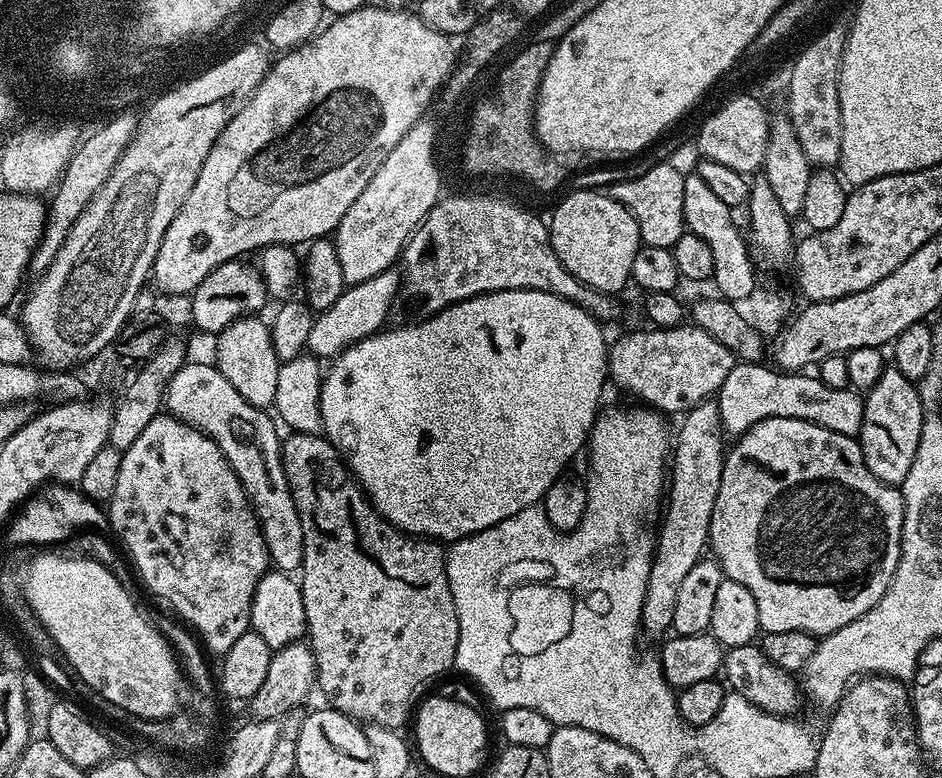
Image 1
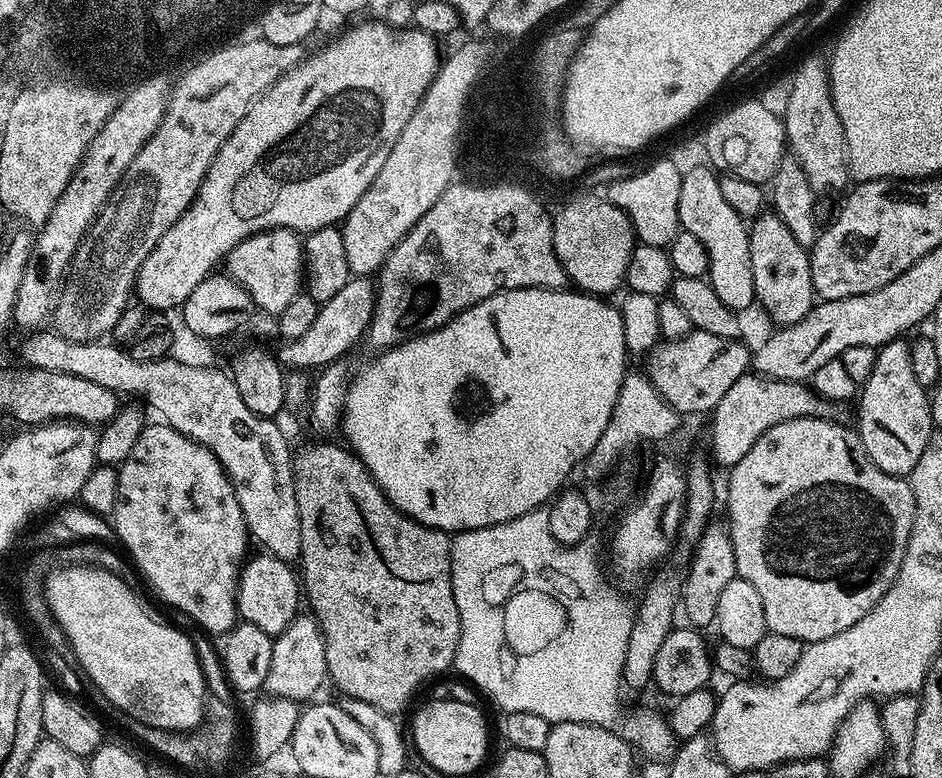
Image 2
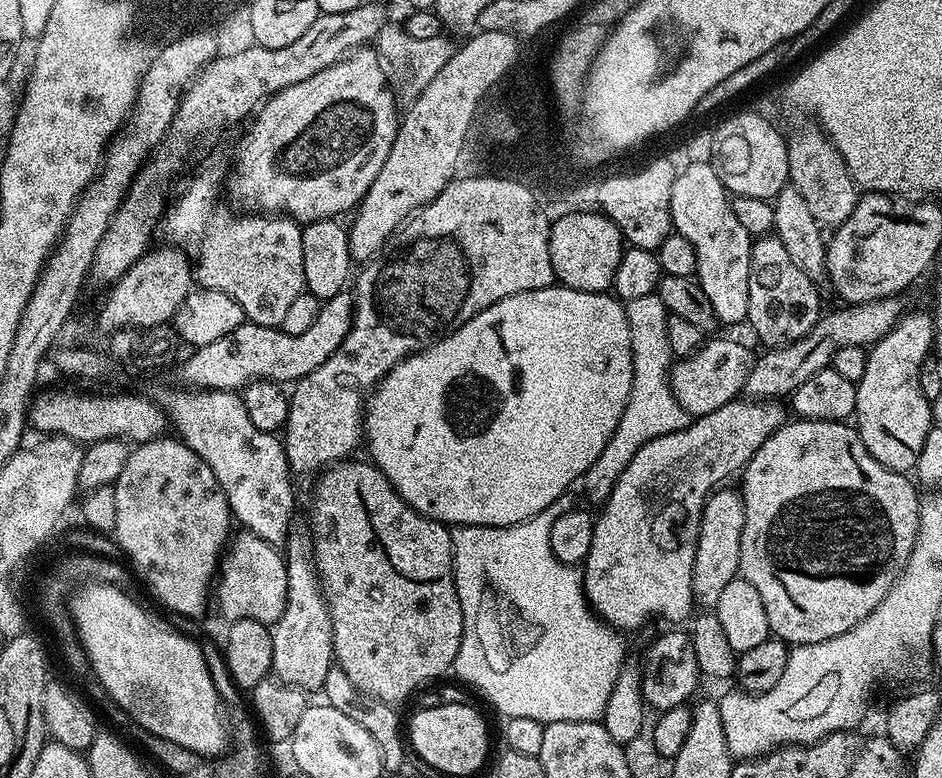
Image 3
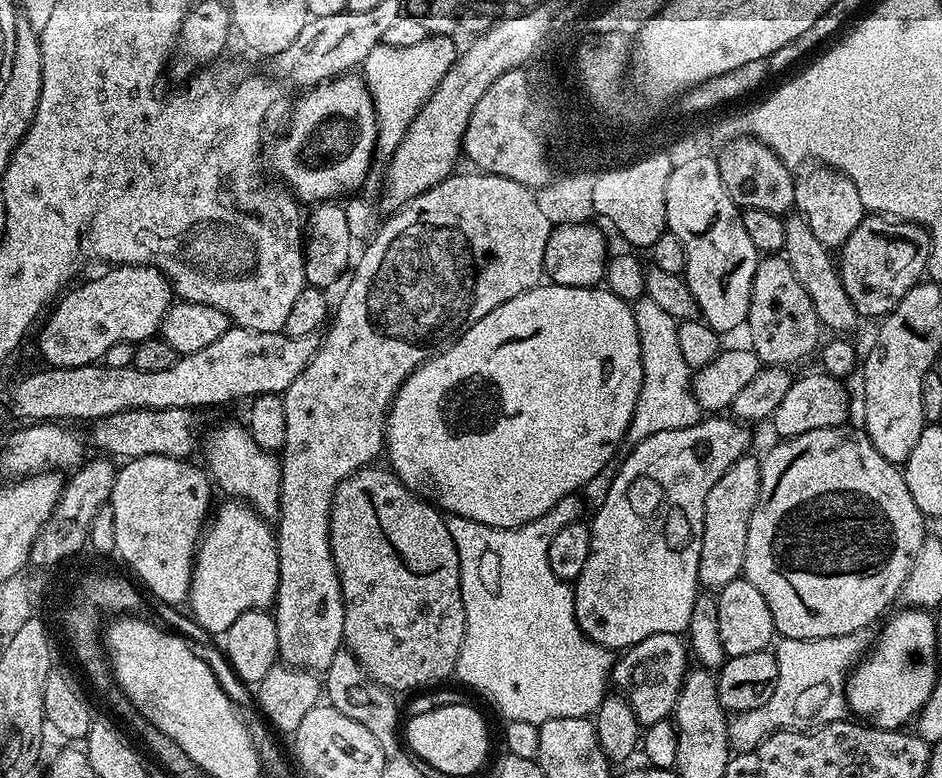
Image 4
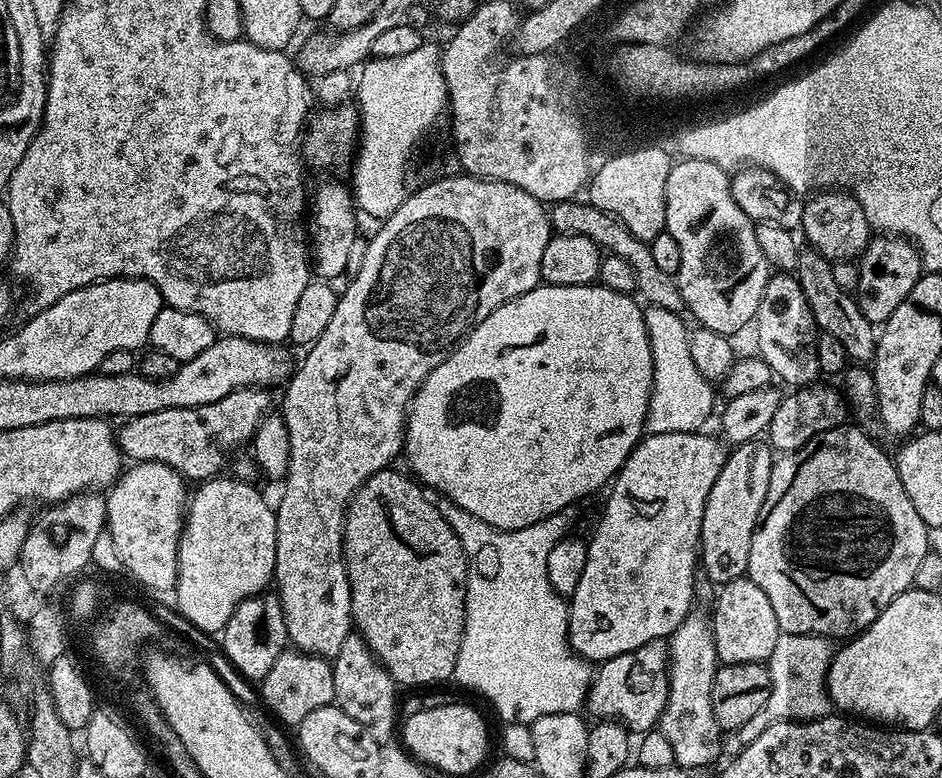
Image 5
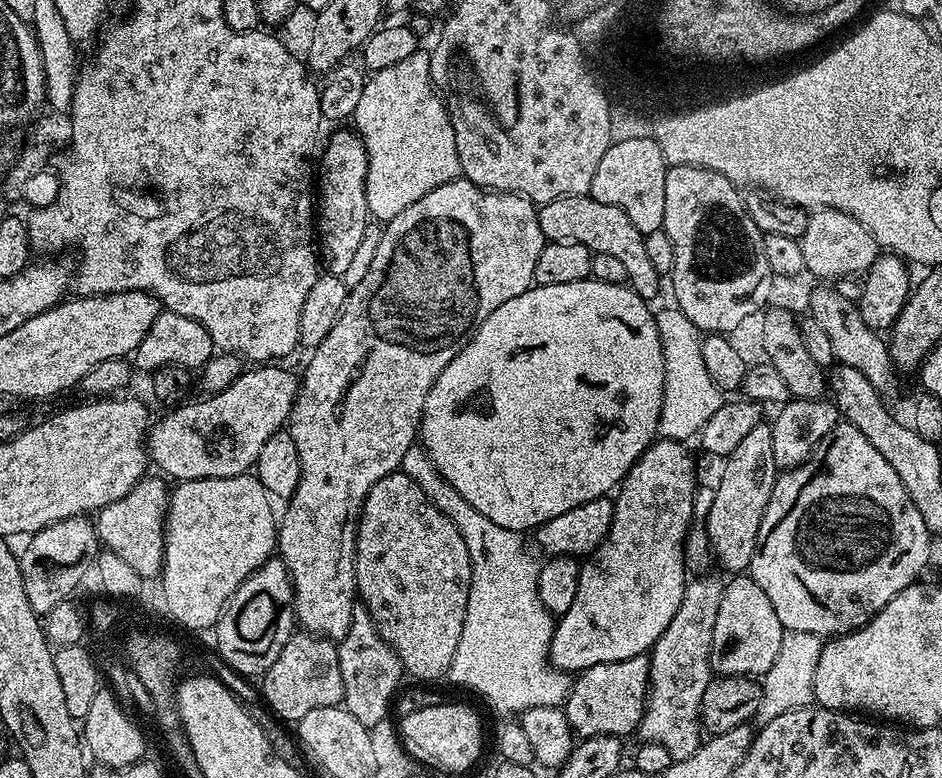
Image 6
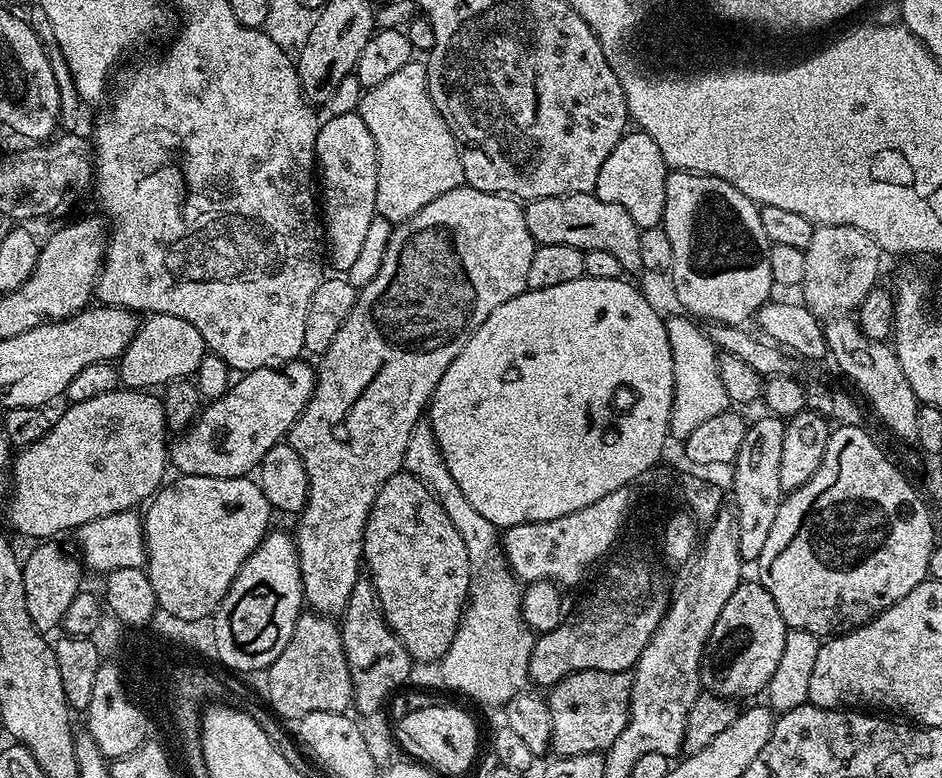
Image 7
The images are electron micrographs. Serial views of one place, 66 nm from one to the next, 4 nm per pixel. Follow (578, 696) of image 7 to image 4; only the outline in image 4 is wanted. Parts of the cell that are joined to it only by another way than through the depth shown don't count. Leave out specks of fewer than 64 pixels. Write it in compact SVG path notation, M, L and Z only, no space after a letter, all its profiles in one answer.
M652 634L650 637L644 638L642 642L636 643L632 648L625 649L613 663L611 683L615 687L617 684L621 688L617 689L626 694L627 702L634 710L641 726L647 726L659 720L667 720L676 711L676 703L684 685L684 678L690 671L690 654L687 645L682 640L681 643L680 639L678 634Z

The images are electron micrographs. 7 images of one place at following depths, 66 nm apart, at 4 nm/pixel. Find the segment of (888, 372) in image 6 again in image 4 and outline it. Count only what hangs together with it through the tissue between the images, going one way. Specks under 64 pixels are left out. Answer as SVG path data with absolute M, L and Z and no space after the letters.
M792 214L784 220L784 251L782 256L787 260L794 278L802 284L802 288L810 296L817 310L817 316L825 329L833 328L833 333L848 334L848 331L858 323L856 307L850 302L850 294L840 281L840 269L833 253L818 238L814 238L814 230L810 230L804 217Z

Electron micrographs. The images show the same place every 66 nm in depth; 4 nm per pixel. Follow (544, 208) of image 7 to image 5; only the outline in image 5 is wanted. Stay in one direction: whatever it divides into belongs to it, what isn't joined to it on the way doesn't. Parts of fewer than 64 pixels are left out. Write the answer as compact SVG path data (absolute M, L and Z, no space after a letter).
M562 200L559 204L551 205L550 223L553 229L560 234L585 236L595 242L605 253L618 258L626 258L626 262L630 262L630 270L634 270L636 292L639 299L645 305L653 304L654 306L662 306L662 310L680 312L684 308L684 300L680 296L676 278L670 274L665 274L654 263L654 254L650 254L648 244L634 238L634 234L630 234L630 230L626 230L626 226L622 226L622 222L618 222L610 214L598 210L593 204L587 202L576 203L572 200Z

